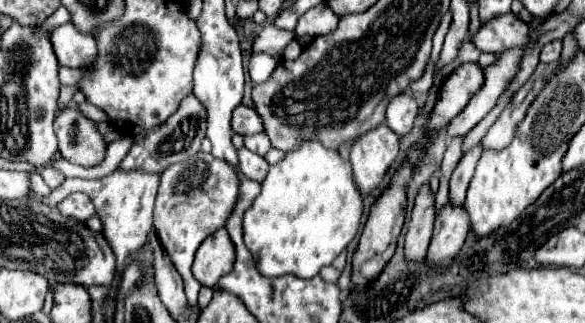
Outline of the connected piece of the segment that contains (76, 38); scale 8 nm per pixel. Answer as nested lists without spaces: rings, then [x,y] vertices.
[[[65,23],[51,33],[53,51],[59,65],[87,69],[97,57],[97,43],[93,37],[85,37],[73,29],[73,23]]]

